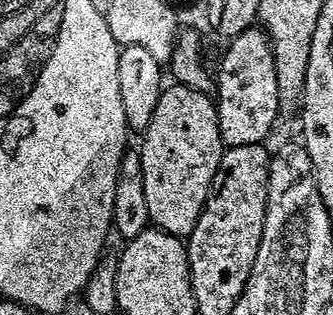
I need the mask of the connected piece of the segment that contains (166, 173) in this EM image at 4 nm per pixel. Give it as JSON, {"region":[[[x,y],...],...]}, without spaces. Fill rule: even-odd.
{"region":[[[171,86],[161,90],[158,105],[154,105],[154,117],[150,117],[150,125],[142,133],[141,139],[144,140],[138,144],[138,150],[142,161],[142,185],[146,193],[149,224],[171,235],[187,237],[194,225],[198,225],[198,217],[212,191],[212,182],[226,148],[220,136],[213,96],[189,87]]]}

